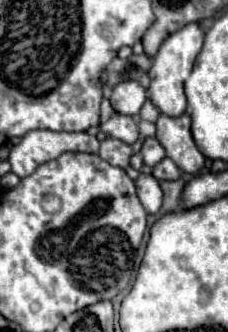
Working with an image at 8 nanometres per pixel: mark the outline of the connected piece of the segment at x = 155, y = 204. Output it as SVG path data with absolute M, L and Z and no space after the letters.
M140 174L136 180L136 190L138 190L138 198L142 202L142 206L146 208L146 212L154 214L160 210L162 206L162 190L158 186L158 180L154 176L146 176Z

